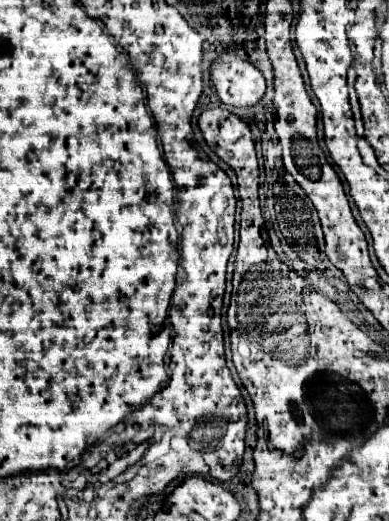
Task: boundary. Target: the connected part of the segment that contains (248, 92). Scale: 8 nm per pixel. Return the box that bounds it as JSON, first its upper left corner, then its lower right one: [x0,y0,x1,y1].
[210,51,266,105]

